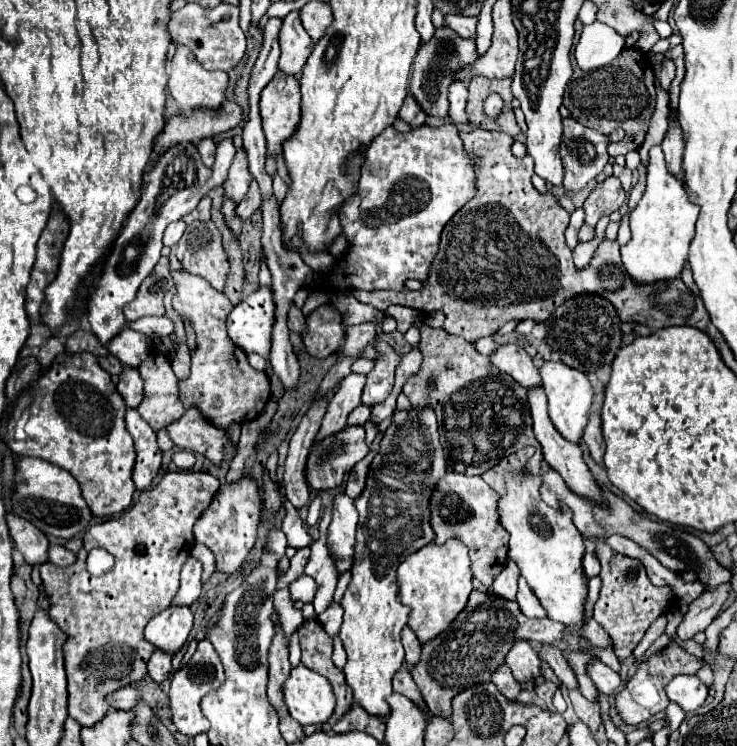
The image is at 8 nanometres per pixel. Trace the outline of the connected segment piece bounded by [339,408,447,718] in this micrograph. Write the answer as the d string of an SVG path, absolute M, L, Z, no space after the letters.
M427 408L423 412L395 412L395 422L385 430L385 438L381 442L381 452L373 458L367 476L367 488L355 500L355 508L359 512L359 528L357 528L357 544L355 544L355 562L353 562L353 578L347 586L347 592L341 600L345 610L341 624L341 640L347 652L347 664L343 668L347 686L353 690L353 700L361 704L361 708L377 718L385 718L391 710L387 706L387 696L393 694L391 682L397 670L403 666L403 646L401 646L401 628L407 624L409 608L405 608L397 600L397 566L415 550L423 548L433 540L433 530L429 526L429 496L437 484L437 480L447 472L443 446L439 444L435 414Z

